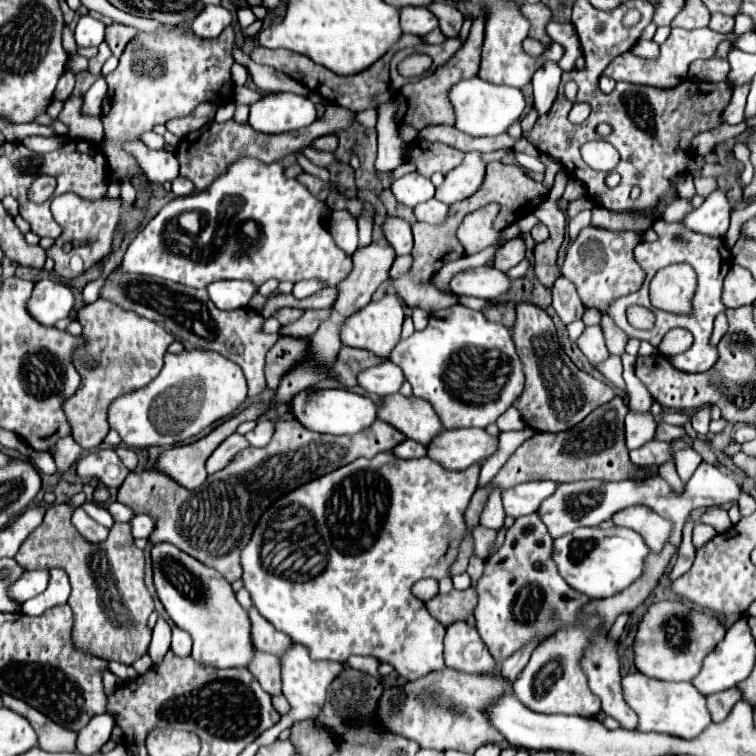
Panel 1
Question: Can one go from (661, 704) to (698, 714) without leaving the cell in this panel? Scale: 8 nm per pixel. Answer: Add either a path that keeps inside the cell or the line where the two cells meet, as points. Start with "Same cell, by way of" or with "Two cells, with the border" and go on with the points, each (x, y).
Same cell, by way of (661, 707)

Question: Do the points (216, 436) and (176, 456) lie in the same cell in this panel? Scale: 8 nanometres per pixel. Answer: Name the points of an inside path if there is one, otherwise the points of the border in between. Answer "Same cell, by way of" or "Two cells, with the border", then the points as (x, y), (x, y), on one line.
Same cell, by way of (197, 454)

